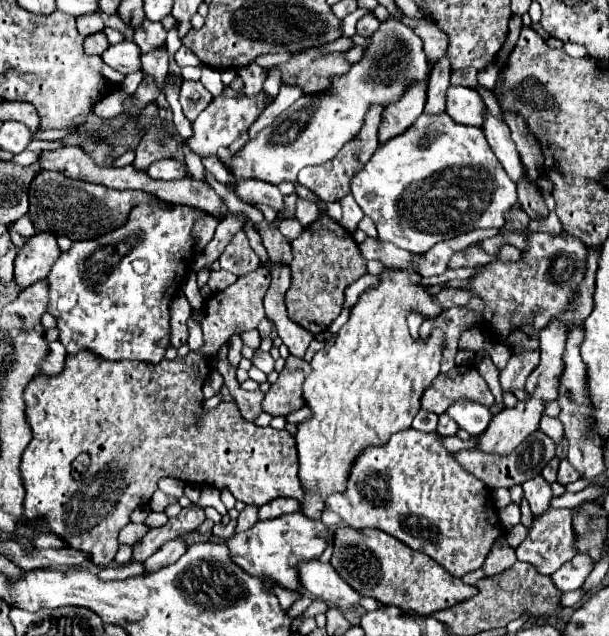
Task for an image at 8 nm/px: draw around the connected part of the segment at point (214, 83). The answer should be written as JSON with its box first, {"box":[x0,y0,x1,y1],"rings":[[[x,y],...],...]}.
{"box":[200,66,224,98],"rings":[[[208,66],[203,67],[200,81],[214,98],[219,96],[223,91],[224,85],[222,84],[219,70]]]}

